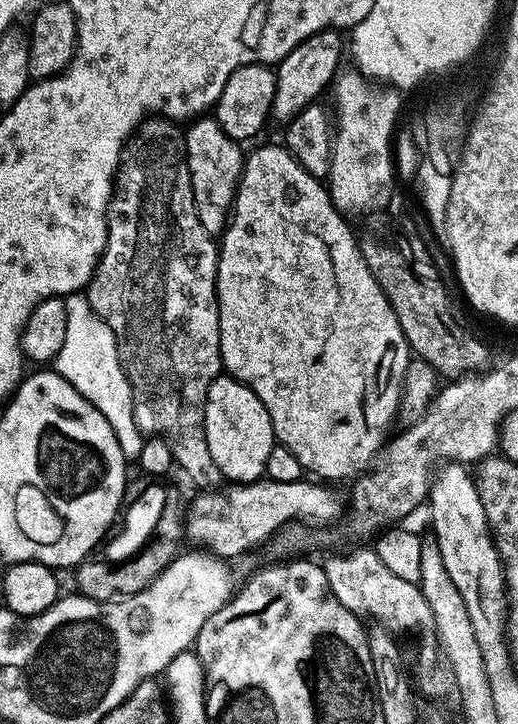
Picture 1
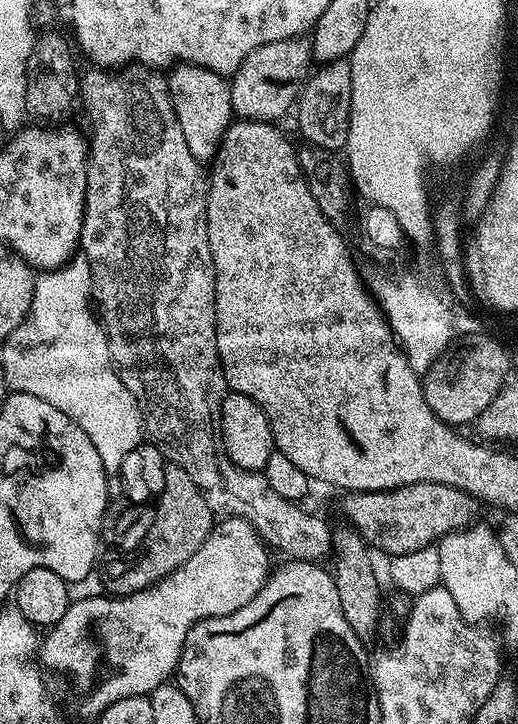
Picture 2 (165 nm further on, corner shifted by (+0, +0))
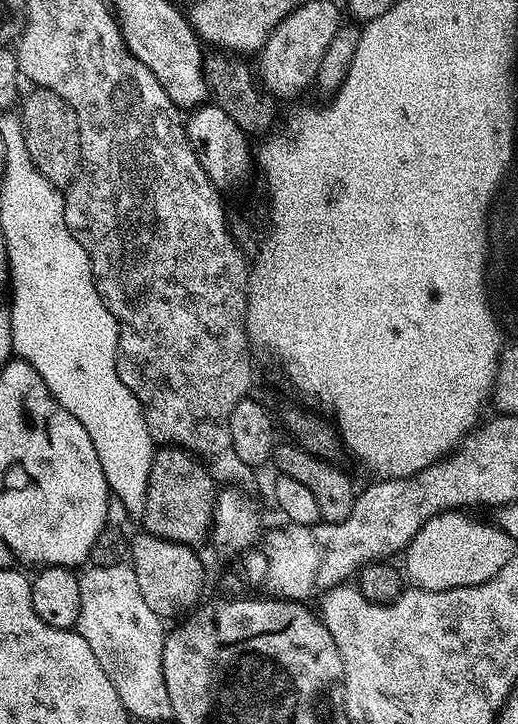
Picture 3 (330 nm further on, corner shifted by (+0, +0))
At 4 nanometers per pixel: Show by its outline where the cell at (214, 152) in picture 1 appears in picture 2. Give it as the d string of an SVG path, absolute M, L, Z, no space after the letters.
M183 62L175 65L166 79L178 126L182 126L182 135L186 138L186 146L190 146L190 154L201 162L215 160L224 131L234 120L231 83L214 70Z

